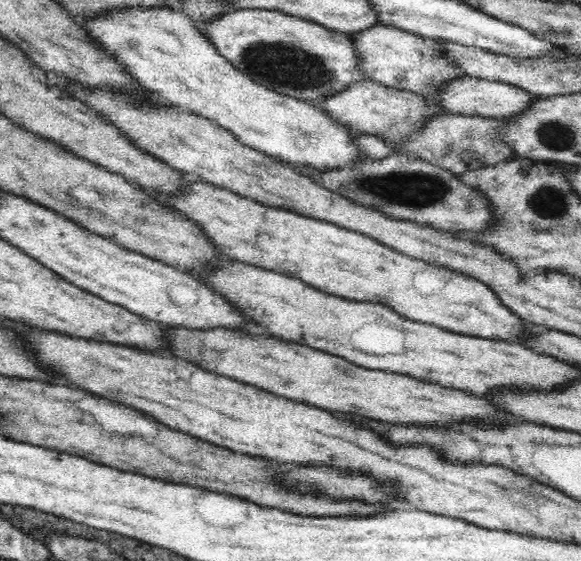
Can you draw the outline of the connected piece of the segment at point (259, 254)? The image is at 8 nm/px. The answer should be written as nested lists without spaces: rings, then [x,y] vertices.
[[[185,177],[174,194],[163,194],[157,188],[145,188],[135,182],[133,184],[138,191],[144,191],[146,195],[158,199],[164,207],[174,209],[192,223],[196,223],[204,231],[206,241],[210,241],[220,254],[236,261],[289,275],[331,296],[386,305],[409,320],[435,325],[462,335],[514,342],[514,339],[522,337],[525,332],[526,322],[512,313],[487,284],[396,252],[362,233],[324,220],[319,221],[285,208],[244,198],[235,192],[215,187],[198,178],[186,179]]]

